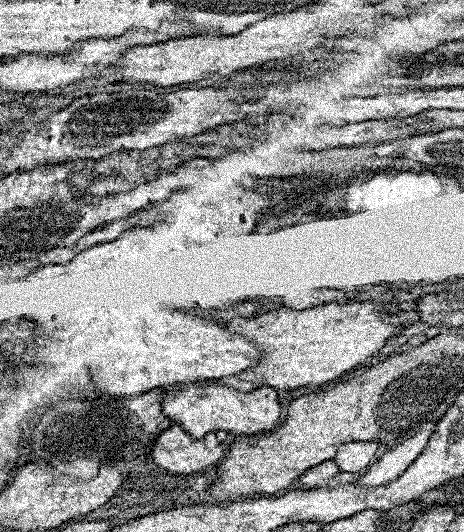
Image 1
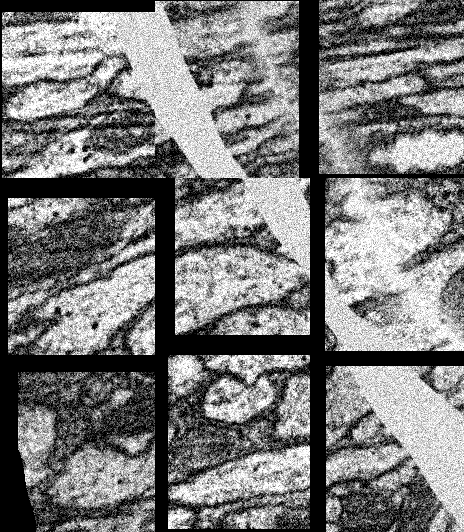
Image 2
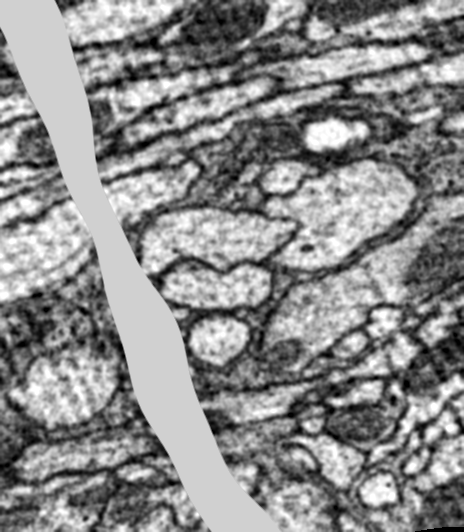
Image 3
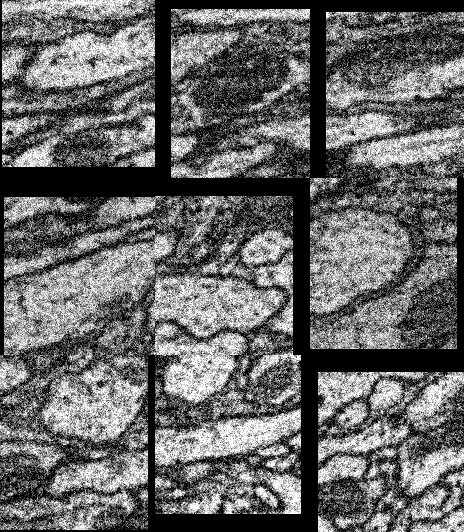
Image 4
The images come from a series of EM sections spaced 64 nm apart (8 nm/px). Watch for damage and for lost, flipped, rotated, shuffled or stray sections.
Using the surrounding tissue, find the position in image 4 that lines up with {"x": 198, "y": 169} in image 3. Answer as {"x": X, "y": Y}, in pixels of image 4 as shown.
{"x": 187, "y": 233}

